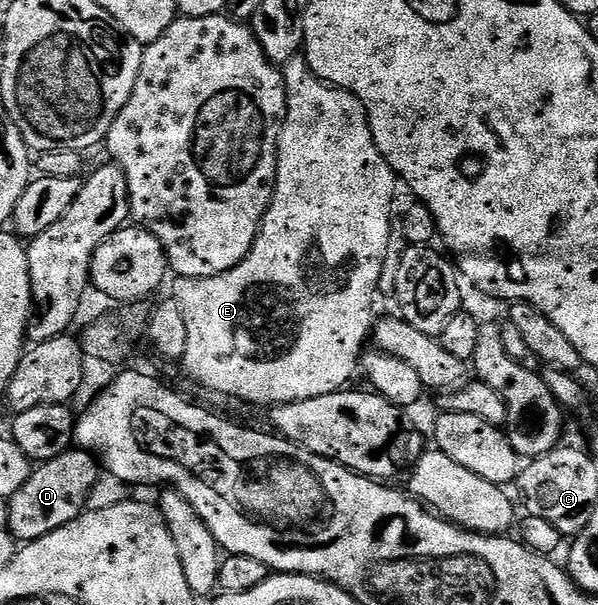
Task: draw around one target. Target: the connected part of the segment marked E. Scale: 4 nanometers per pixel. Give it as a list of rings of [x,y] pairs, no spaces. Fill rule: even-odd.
[[[305,55],[293,56],[284,65],[286,78],[286,117],[282,119],[282,129],[278,135],[278,173],[274,183],[274,197],[266,216],[262,219],[262,229],[254,239],[249,254],[241,260],[231,272],[225,272],[212,278],[175,279],[172,298],[180,302],[180,310],[184,310],[184,322],[188,322],[188,350],[180,362],[186,372],[198,384],[219,392],[222,396],[235,396],[246,404],[295,404],[298,400],[320,398],[324,394],[343,391],[346,384],[354,376],[358,368],[358,355],[362,347],[368,344],[368,337],[376,323],[374,316],[374,298],[379,295],[378,283],[380,272],[387,253],[390,228],[390,213],[393,210],[392,196],[396,177],[388,166],[388,162],[376,150],[376,142],[372,138],[370,123],[366,117],[360,98],[356,98],[345,88],[334,88],[325,84],[310,71]]]

